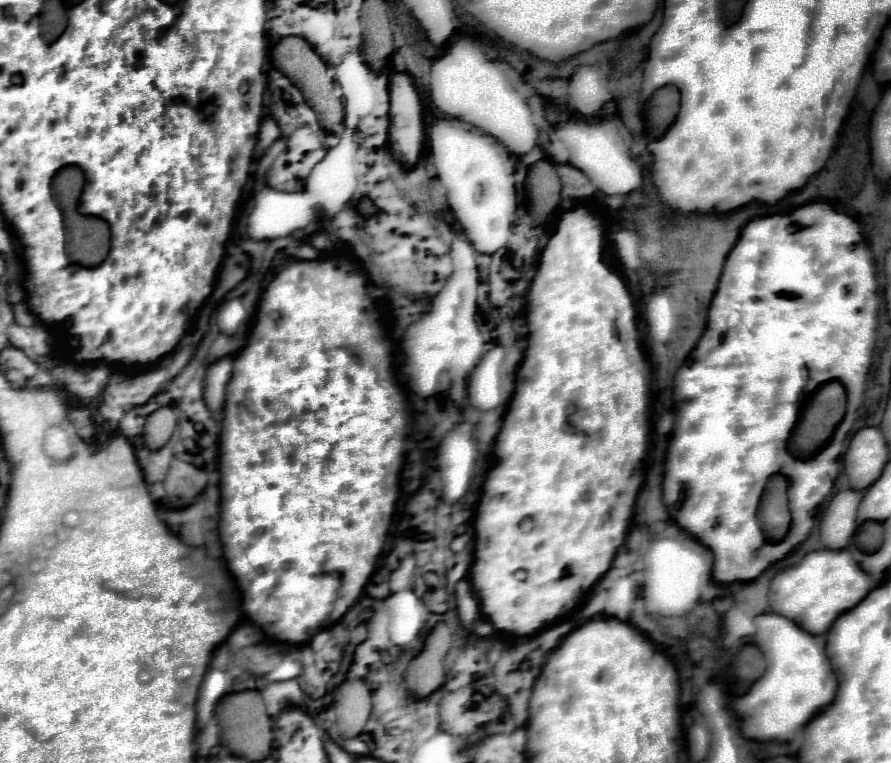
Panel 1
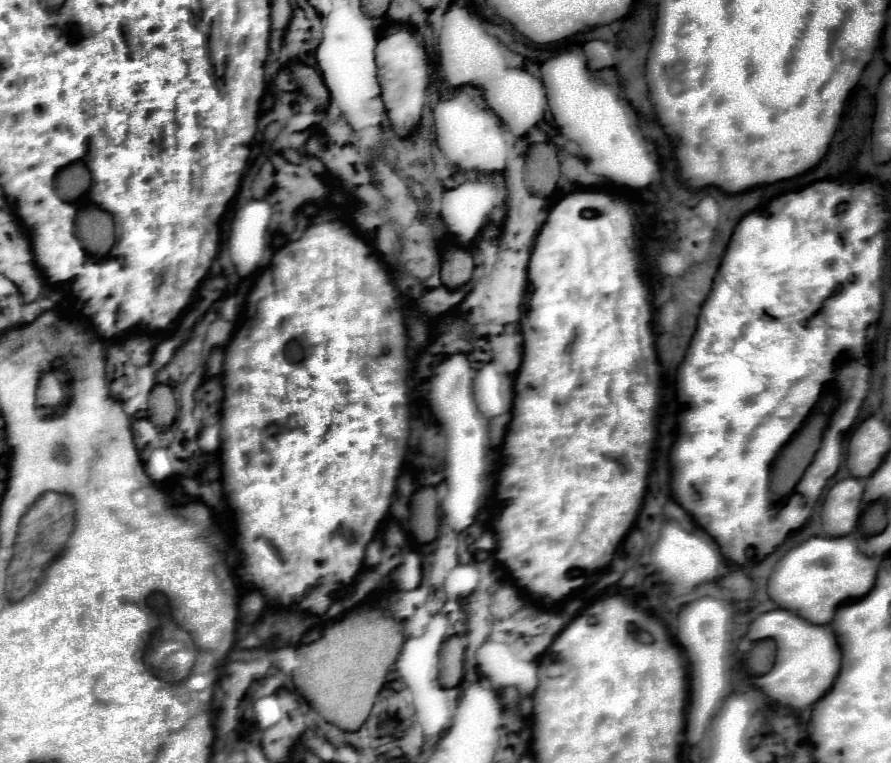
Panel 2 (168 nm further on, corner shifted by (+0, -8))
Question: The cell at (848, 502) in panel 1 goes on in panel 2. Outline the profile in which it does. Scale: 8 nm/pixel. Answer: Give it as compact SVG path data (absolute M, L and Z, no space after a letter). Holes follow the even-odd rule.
M847 477L837 481L825 495L821 521L825 535L849 535L859 519L865 479Z

